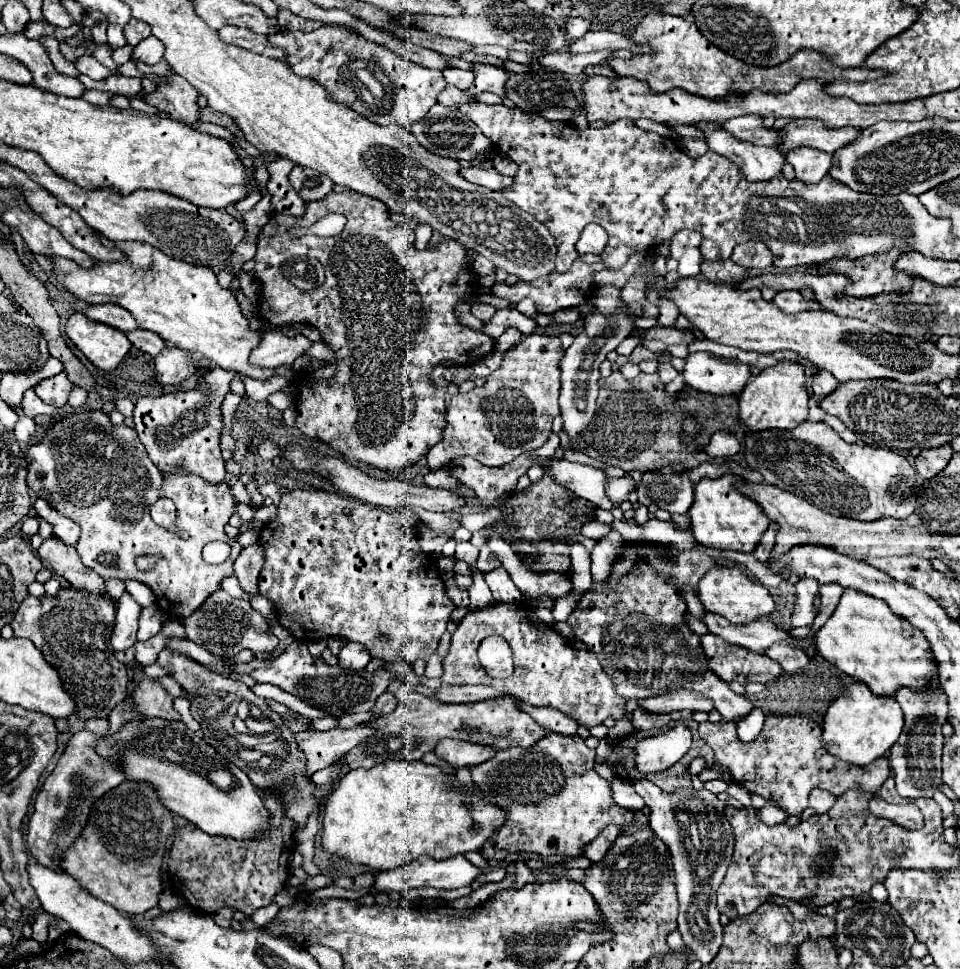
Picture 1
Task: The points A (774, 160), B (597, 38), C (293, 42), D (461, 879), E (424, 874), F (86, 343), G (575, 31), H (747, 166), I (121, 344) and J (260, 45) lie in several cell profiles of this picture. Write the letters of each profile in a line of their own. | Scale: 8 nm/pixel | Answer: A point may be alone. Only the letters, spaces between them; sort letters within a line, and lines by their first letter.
A H
B
C
D E
F I
G
J

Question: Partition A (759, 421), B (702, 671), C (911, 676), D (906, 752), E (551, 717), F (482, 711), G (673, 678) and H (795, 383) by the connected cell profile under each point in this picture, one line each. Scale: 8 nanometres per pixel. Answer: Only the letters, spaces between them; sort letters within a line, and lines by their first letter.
A H
B G
C
D
E
F

